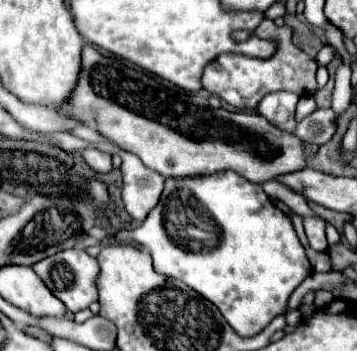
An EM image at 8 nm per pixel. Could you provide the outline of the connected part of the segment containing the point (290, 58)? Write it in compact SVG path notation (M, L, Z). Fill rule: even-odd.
M264 19L254 33L258 33L258 37L262 37L262 39L276 39L278 51L270 59L246 57L246 55L238 55L238 53L224 53L204 67L202 89L210 91L212 95L218 95L220 99L224 99L226 103L230 103L238 109L248 109L248 111L254 111L264 95L280 91L280 89L292 91L298 95L304 95L304 93L314 95L318 65L312 57L308 57L302 49L298 49L292 43L292 29L278 27L278 25L274 25L274 21Z

